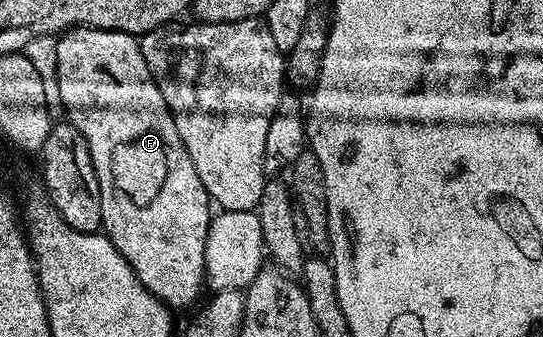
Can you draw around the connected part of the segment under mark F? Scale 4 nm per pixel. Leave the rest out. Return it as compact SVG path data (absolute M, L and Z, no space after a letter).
M75 26L63 33L58 38L56 48L56 64L58 73L56 81L56 98L66 105L69 122L84 136L88 144L88 152L92 156L92 168L96 172L96 180L100 184L100 212L102 213L101 233L105 234L108 240L128 260L132 272L148 288L152 296L156 296L161 302L171 308L177 306L190 306L198 298L202 286L204 290L204 279L206 276L206 241L210 231L210 219L212 217L212 203L204 184L200 184L200 176L196 176L196 167L192 164L192 156L188 156L188 148L184 148L184 140L180 140L180 132L176 132L176 124L172 120L172 112L168 104L164 104L164 96L156 84L156 80L150 71L150 65L144 60L139 39L132 34L116 32L115 30L97 30L91 26Z

